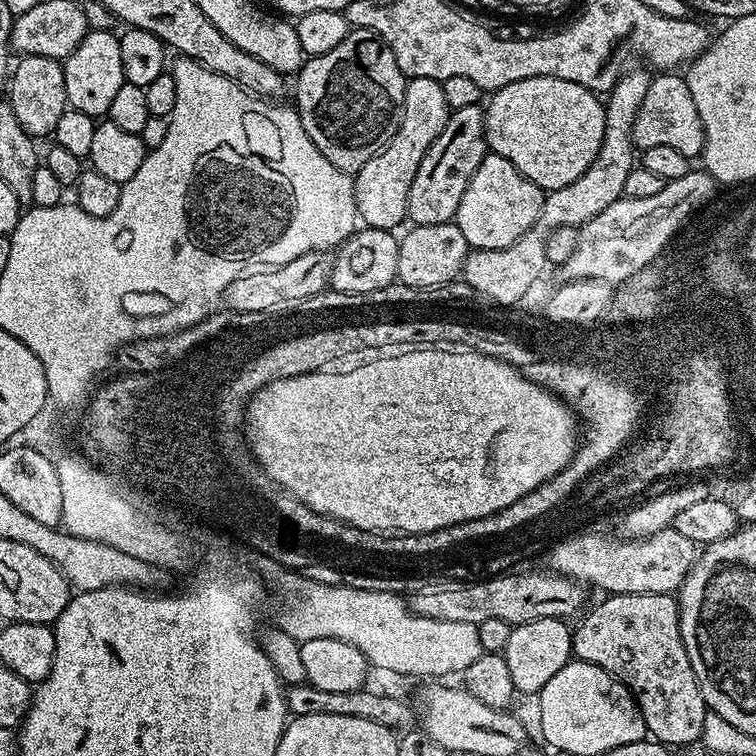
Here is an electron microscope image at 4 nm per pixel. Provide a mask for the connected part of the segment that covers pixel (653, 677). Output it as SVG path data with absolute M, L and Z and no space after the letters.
M632 592L628 596L608 594L603 599L601 604L594 605L588 613L585 611L579 617L580 625L575 625L572 633L573 657L590 662L621 680L632 691L644 719L645 729L659 743L669 746L692 743L695 745L704 729L708 709L702 698L702 690L698 686L698 678L694 674L694 666L690 666L690 658L682 642L680 605L677 597L666 592L662 594Z

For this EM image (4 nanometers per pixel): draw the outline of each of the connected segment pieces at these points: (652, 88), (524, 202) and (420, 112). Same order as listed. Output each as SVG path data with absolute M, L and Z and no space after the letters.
M680 74L652 76L632 127L632 143L640 150L650 146L671 146L689 158L696 158L704 151L702 118L698 118L698 106L694 106L694 98L690 98L687 79L683 75L676 75Z
M486 154L474 170L458 208L454 222L462 230L469 249L498 250L510 246L522 234L537 227L536 219L544 208L546 193L526 178L506 158Z
M411 78L408 80L404 91L404 106L398 113L398 123L395 125L394 131L387 137L380 152L374 154L374 158L370 158L370 162L366 162L362 167L356 169L354 173L356 181L353 184L351 181L350 184L350 196L352 192L353 198L356 199L357 214L355 213L355 215L361 221L364 219L363 223L367 227L396 230L400 223L405 223L408 215L410 182L414 182L414 174L418 174L418 166L422 162L426 150L430 150L434 138L438 138L438 134L442 134L449 115L450 109L446 102L446 94L442 94L441 81L434 78Z

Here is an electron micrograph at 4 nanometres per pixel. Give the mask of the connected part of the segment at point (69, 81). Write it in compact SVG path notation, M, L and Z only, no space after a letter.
M89 30L86 38L78 42L74 54L62 62L66 78L68 106L93 118L107 117L110 102L114 102L118 90L126 82L122 74L122 50L120 41L108 30Z

